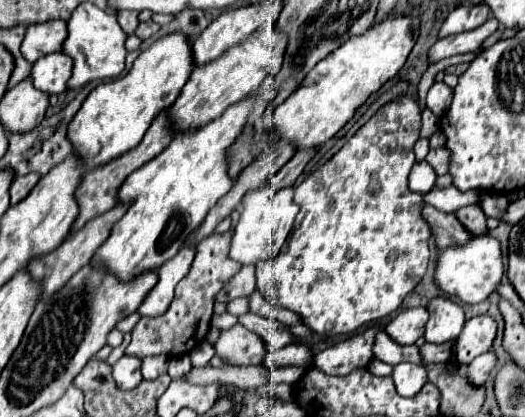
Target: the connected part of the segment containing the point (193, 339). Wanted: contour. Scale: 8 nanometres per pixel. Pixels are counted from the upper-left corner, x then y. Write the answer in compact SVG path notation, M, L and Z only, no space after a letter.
M233 233L209 235L205 241L197 245L195 261L185 279L175 287L175 299L169 309L161 317L141 317L139 323L131 331L131 343L125 349L125 355L131 357L147 357L147 355L187 355L197 349L209 331L209 321L213 315L213 297L223 289L223 285L241 269L241 265L229 259L229 245Z

